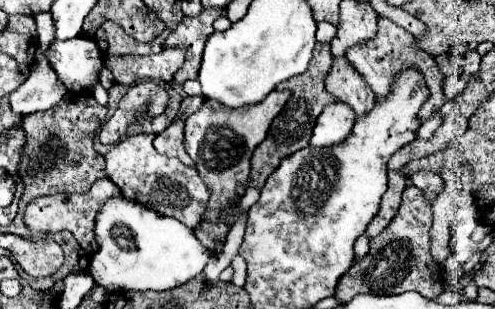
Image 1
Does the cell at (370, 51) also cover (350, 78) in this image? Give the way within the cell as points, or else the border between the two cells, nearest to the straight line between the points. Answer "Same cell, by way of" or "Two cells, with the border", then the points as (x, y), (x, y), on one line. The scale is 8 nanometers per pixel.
Two cells, with the border (345, 56), (354, 66), (354, 69), (360, 73), (363, 80), (370, 85), (377, 98)

